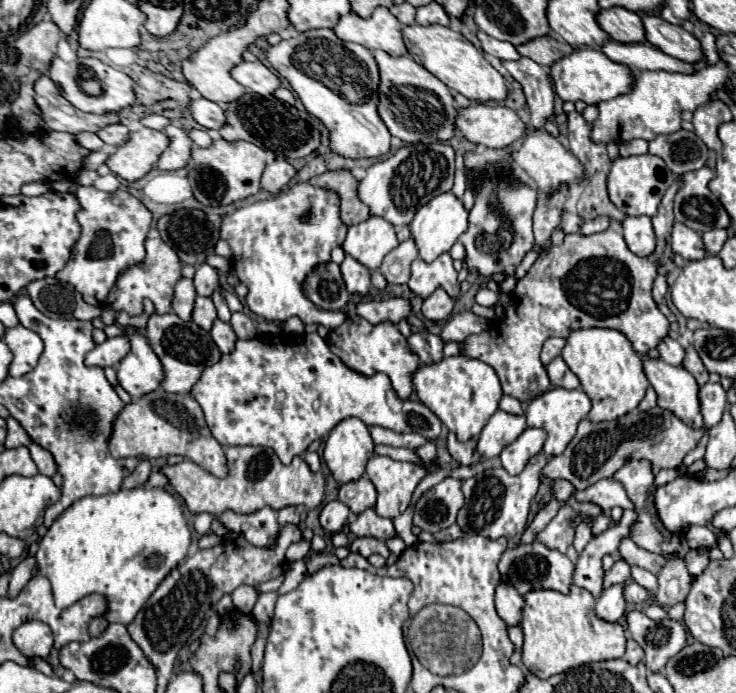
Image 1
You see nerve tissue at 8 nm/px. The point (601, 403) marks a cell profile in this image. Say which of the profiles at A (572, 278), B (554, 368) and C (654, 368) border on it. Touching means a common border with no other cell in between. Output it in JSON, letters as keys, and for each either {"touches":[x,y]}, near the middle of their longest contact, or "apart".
{"A":{"touches":[610,328]},"B":{"touches":[572,371]},"C":{"touches":[644,371]}}

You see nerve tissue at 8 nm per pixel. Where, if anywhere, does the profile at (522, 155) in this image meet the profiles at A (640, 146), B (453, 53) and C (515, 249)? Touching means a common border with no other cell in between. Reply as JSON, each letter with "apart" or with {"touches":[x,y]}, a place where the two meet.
{"A":"apart","B":"apart","C":{"touches":[535,187]}}

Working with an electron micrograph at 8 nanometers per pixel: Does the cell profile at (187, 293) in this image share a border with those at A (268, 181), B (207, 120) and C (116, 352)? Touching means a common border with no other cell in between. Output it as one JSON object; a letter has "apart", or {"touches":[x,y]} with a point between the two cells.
{"A":"apart","B":"apart","C":"apart"}

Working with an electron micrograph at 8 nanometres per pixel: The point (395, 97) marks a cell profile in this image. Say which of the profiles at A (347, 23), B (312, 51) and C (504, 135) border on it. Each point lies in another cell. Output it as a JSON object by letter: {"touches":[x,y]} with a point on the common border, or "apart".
{"A":{"touches":[389,53]},"B":{"touches":[378,96]},"C":{"touches":[454,121]}}

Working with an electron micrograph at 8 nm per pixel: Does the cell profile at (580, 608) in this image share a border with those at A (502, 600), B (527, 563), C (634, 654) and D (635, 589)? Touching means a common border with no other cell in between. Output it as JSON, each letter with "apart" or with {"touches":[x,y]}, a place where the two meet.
{"A":{"touches":[522,609]},"B":{"touches":[550,589]},"C":{"touches":[625,646]},"D":"apart"}

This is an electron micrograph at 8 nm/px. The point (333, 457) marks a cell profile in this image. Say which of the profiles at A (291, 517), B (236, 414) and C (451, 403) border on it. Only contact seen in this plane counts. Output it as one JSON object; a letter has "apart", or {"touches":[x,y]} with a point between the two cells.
{"A":"apart","B":{"touches":[344,419]},"C":"apart"}

